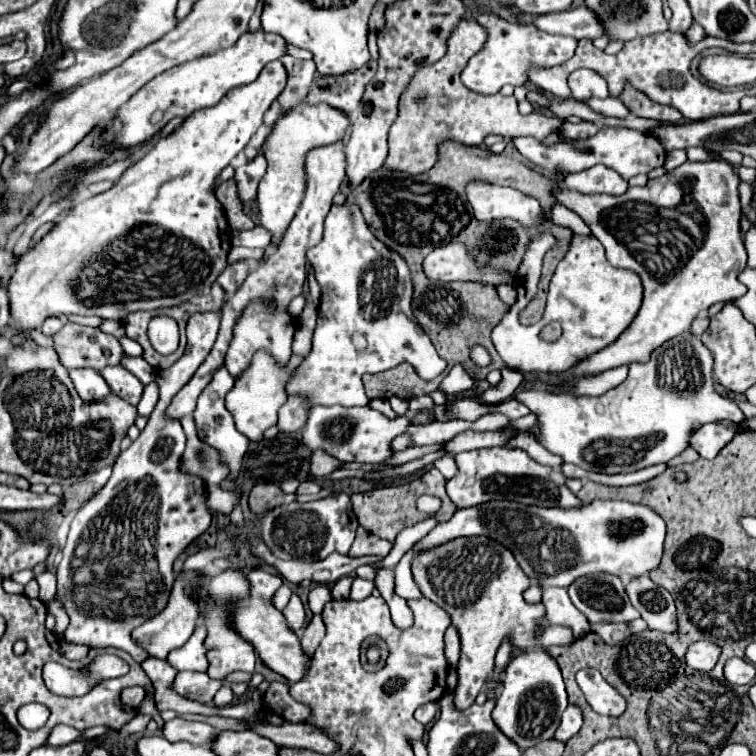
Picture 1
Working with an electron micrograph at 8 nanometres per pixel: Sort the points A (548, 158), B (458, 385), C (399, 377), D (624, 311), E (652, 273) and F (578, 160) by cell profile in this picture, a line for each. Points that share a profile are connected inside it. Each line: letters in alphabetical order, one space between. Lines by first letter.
A F
B
C
D
E

